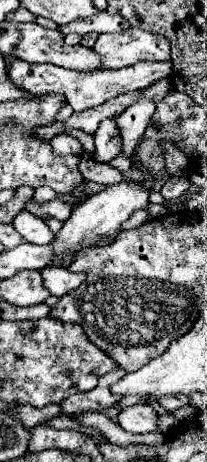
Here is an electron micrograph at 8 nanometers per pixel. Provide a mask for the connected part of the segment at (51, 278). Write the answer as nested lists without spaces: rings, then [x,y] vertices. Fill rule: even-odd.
[[[45,267],[41,271],[41,277],[43,277],[45,289],[55,297],[63,297],[65,293],[79,287],[83,281],[81,273],[69,273],[69,269],[63,269],[63,267]]]

